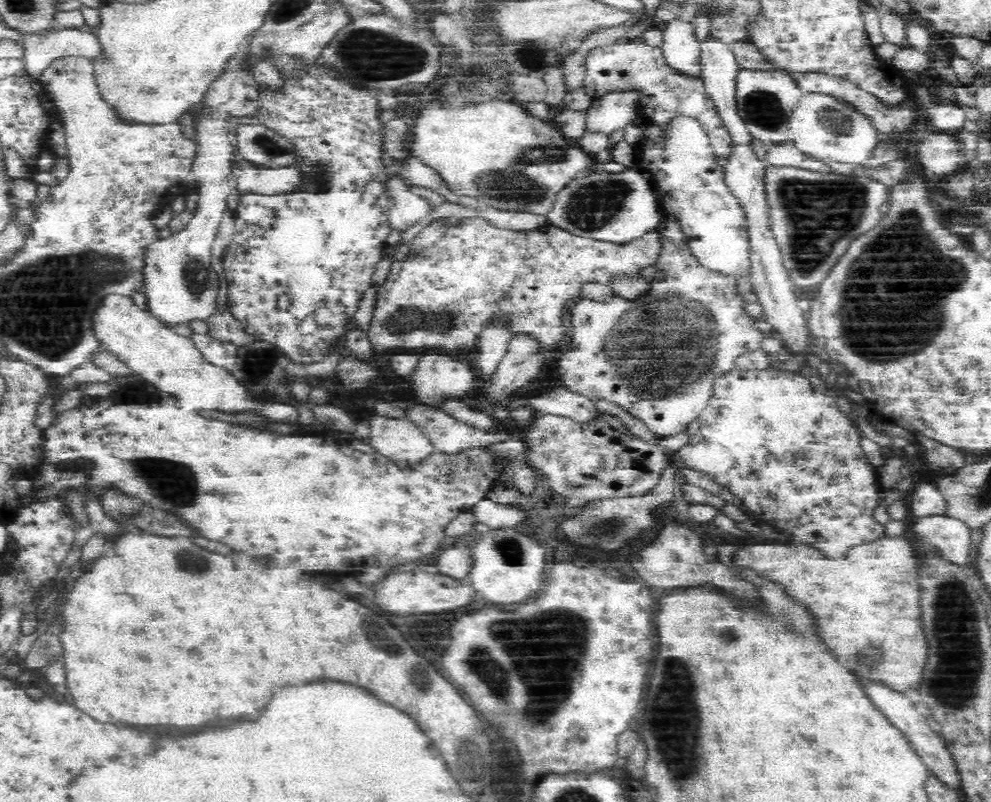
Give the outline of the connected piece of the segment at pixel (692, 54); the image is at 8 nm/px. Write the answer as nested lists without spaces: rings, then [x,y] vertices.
[[[674,22],[663,30],[663,35],[661,51],[665,63],[676,75],[701,80],[701,45],[694,39],[694,27]]]

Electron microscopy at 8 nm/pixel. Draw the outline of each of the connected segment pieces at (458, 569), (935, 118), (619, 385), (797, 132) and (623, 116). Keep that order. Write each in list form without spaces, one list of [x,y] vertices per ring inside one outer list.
[[[468,544],[458,546],[458,548],[448,548],[442,552],[442,556],[438,557],[434,562],[434,566],[422,566],[424,572],[432,572],[432,574],[440,574],[452,576],[452,578],[466,578],[472,572],[476,559],[474,559],[474,551],[468,549]]]
[[[918,88],[918,106],[924,105],[928,117],[933,126],[938,130],[957,130],[966,125],[966,112],[964,106],[958,102],[949,102],[948,104],[935,104],[930,100],[930,90],[926,88]]]
[[[662,237],[654,280],[638,296],[624,298],[613,294],[610,300],[580,298],[572,310],[570,352],[555,362],[563,387],[592,400],[617,403],[644,422],[658,438],[678,435],[698,418],[712,397],[716,378],[732,372],[738,358],[760,350],[766,340],[754,318],[746,311],[750,297],[740,296],[739,281],[724,273],[704,268],[686,241],[674,242]]]
[[[806,93],[789,118],[789,140],[802,154],[808,154],[820,162],[836,162],[843,165],[866,164],[881,144],[881,135],[874,119],[862,112],[844,97],[832,94]]]
[[[620,89],[598,95],[588,108],[586,128],[611,133],[640,115],[644,89]]]

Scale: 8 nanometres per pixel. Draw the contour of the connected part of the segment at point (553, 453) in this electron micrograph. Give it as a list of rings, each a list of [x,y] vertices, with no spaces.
[[[541,414],[531,421],[524,435],[528,436],[532,443],[532,450],[524,455],[524,459],[546,473],[553,494],[558,499],[562,496],[564,506],[572,512],[576,512],[590,502],[628,496],[638,497],[649,493],[659,481],[667,458],[657,445],[646,443],[634,436],[621,434],[604,421],[580,426],[568,418]]]

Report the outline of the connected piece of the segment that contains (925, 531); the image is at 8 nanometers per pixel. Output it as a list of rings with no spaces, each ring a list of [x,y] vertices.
[[[942,515],[920,517],[916,524],[916,540],[920,546],[934,545],[942,557],[956,566],[970,563],[972,528],[957,518]]]

